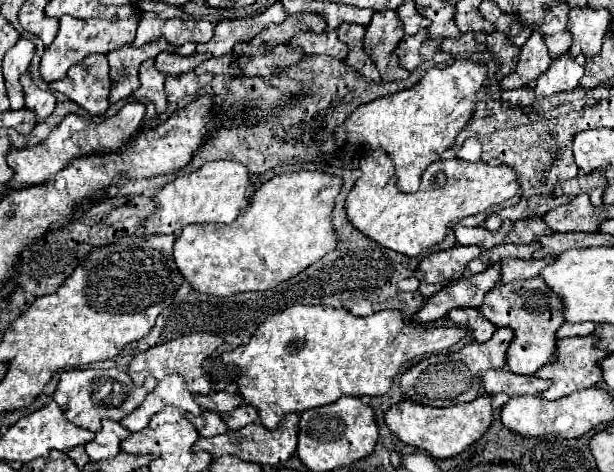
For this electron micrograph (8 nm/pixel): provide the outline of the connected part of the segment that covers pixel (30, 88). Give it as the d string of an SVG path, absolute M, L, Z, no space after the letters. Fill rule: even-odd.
M24 73L20 77L20 83L24 87L24 95L26 95L26 107L32 109L36 113L36 119L38 121L44 121L56 107L56 99L50 91L42 91L38 89L32 79L30 79L30 73Z

